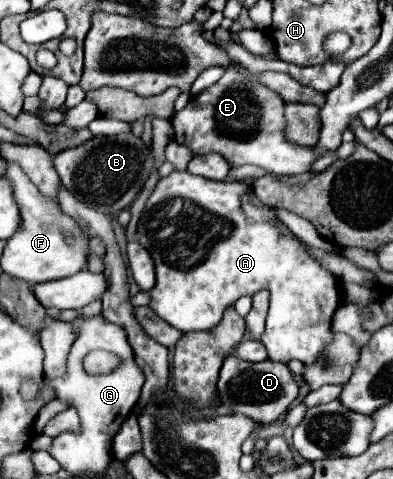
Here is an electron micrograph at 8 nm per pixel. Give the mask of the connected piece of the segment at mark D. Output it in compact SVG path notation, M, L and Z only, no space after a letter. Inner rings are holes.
M229 354L223 362L219 376L219 402L229 404L237 414L245 414L259 424L271 424L281 418L283 412L295 402L299 394L299 386L293 380L291 370L283 362L263 360L263 362L247 362L233 354Z

